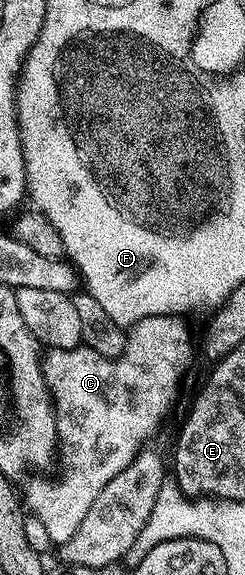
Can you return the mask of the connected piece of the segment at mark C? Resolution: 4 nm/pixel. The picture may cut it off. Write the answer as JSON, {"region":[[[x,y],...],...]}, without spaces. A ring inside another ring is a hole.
{"region":[[[150,316],[132,325],[125,350],[115,360],[105,358],[86,346],[69,350],[61,350],[57,346],[43,356],[43,372],[57,409],[61,456],[67,459],[67,473],[56,484],[43,480],[33,485],[25,504],[30,515],[45,522],[45,531],[49,533],[52,545],[61,546],[77,534],[77,526],[85,522],[85,514],[89,514],[89,506],[93,506],[97,494],[101,494],[101,490],[105,490],[105,486],[109,486],[109,482],[117,478],[125,466],[129,466],[158,428],[175,396],[179,379],[191,362],[191,332],[183,322],[176,316]]]}

